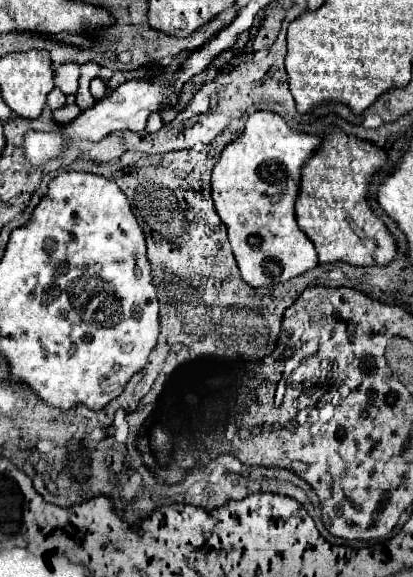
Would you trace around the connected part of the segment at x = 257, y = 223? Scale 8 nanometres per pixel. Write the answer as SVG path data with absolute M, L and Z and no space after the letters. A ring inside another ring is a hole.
M261 110L249 116L243 134L237 140L233 140L229 146L225 146L219 162L213 168L211 194L213 194L213 202L217 204L215 210L229 230L229 242L235 260L239 264L241 278L253 288L277 286L281 282L287 282L291 278L297 278L313 270L319 264L313 242L297 226L295 200L299 196L303 166L311 160L313 152L321 144L323 144L321 136L289 130L289 126L281 116Z

